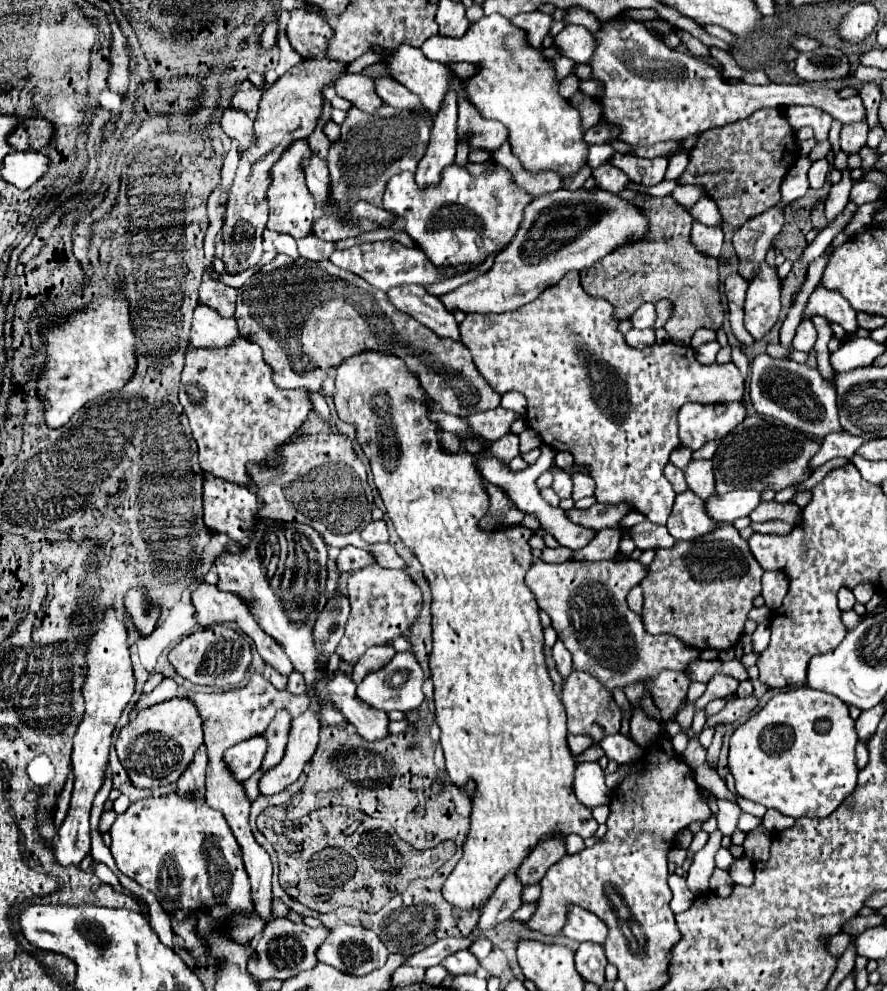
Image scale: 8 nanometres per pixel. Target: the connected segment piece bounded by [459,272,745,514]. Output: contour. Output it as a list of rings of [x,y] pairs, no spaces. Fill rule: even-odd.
[[[567,272],[557,284],[545,288],[539,298],[535,298],[531,304],[517,308],[513,312],[503,312],[503,314],[465,314],[465,320],[459,322],[459,332],[461,332],[461,344],[469,348],[473,362],[477,366],[477,370],[481,372],[481,376],[491,384],[491,388],[499,394],[515,390],[521,392],[527,398],[527,424],[529,428],[533,428],[543,442],[549,442],[551,448],[559,450],[569,450],[575,456],[575,464],[589,464],[591,468],[591,478],[595,480],[597,488],[595,488],[595,498],[597,502],[633,502],[637,498],[637,494],[659,494],[659,488],[667,488],[667,514],[671,512],[673,500],[675,500],[675,490],[671,488],[671,484],[667,482],[667,478],[663,476],[663,468],[669,462],[669,454],[679,446],[679,436],[677,436],[677,424],[675,424],[675,416],[677,410],[687,404],[687,402],[699,402],[703,404],[723,404],[723,402],[739,402],[745,394],[745,386],[743,386],[743,378],[737,370],[737,366],[733,362],[727,364],[701,364],[695,360],[693,348],[691,346],[681,346],[681,344],[673,344],[673,342],[665,342],[665,344],[653,344],[649,348],[637,350],[631,348],[623,334],[619,332],[619,320],[613,318],[613,304],[597,298],[597,296],[589,296],[581,284],[579,284],[579,272]]]

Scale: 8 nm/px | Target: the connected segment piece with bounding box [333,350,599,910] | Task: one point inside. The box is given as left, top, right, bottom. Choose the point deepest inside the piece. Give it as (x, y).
(502, 724)

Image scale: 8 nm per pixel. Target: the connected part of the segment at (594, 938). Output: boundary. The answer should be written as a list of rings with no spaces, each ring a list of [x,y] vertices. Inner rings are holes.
[[[571,904],[567,910],[567,922],[561,934],[577,942],[603,944],[603,940],[607,938],[607,926],[595,914],[583,910],[577,904]]]

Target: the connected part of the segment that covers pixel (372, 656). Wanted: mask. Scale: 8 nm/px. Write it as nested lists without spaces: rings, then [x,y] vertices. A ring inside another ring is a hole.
[[[389,644],[373,646],[371,650],[367,650],[367,652],[357,660],[355,670],[353,670],[351,678],[359,684],[359,682],[365,678],[365,674],[369,674],[369,672],[373,672],[373,670],[383,668],[383,666],[385,666],[385,664],[387,664],[395,654],[395,648],[393,648],[393,646],[389,646]]]

